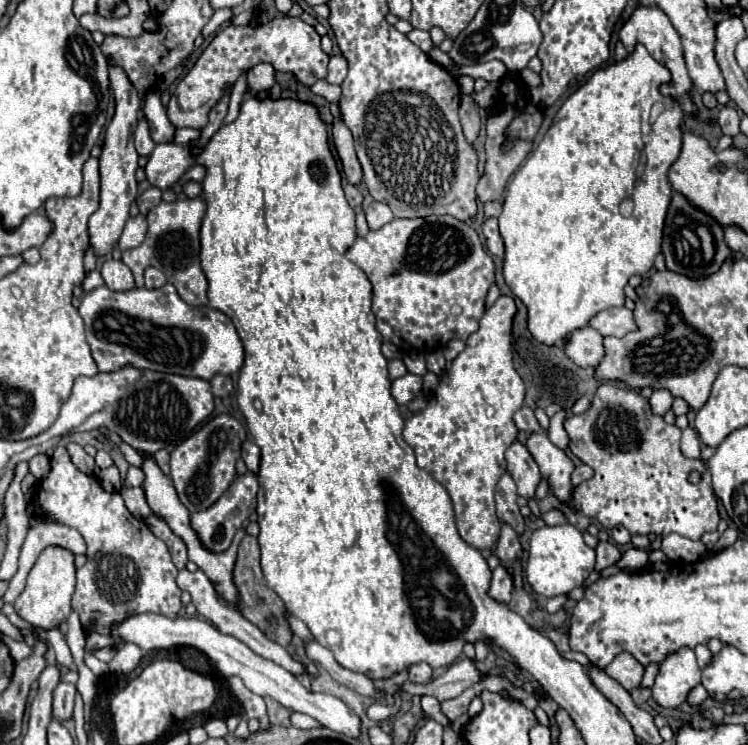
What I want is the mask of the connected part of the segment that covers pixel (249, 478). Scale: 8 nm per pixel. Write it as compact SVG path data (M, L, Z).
M247 471L243 475L237 475L237 479L229 485L229 489L223 493L223 497L219 497L219 501L215 501L215 505L211 505L205 511L193 513L191 525L199 533L203 545L207 549L219 553L219 551L225 551L231 545L233 535L244 526L247 517L255 509L255 505L257 505L257 475Z

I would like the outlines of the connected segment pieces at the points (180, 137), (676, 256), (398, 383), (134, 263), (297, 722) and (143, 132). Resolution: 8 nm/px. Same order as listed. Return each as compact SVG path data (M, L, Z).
M177 129L175 131L175 141L179 145L189 145L191 141L197 141L199 135L201 135L199 129Z
M673 193L665 227L663 227L663 245L661 251L665 255L665 265L669 271L685 275L689 279L701 279L717 273L725 259L729 257L731 249L723 239L723 227L707 213L699 211L691 205L681 193Z
M407 373L391 383L391 395L399 405L407 405L421 391L421 385L423 385L423 379L419 375Z
M203 197L195 199L181 199L173 203L159 203L155 209L149 211L147 223L149 231L145 241L135 247L123 251L123 263L131 269L137 287L143 285L143 271L147 267L155 267L167 275L167 281L173 283L189 305L207 305L207 279L199 265L199 227L205 215L205 201Z
M295 711L291 713L291 721L293 721L293 725L299 727L299 729L315 729L315 727L321 727L321 723L315 721L313 717L303 715L303 713L295 713Z
M143 115L139 119L139 125L137 125L133 137L135 137L135 149L139 151L139 155L149 155L153 151L155 143L149 137L149 123L147 123L147 119Z

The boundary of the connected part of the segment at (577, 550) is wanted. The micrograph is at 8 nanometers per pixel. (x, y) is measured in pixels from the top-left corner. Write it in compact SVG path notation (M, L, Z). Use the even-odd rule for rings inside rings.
M569 523L557 527L541 527L531 535L531 547L525 567L525 579L531 585L533 593L543 597L565 595L571 589L585 583L589 573L595 569L595 551L585 545L583 535Z

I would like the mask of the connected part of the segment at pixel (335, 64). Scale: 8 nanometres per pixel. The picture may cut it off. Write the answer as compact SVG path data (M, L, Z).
M335 55L329 61L329 73L327 73L327 81L329 83L343 83L343 79L347 77L347 61L343 55Z

